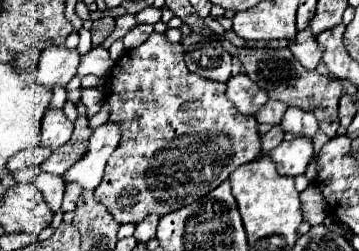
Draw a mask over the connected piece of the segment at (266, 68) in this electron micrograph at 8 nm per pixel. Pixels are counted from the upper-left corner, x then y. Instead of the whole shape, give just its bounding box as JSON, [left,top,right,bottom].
[223,41,341,137]

